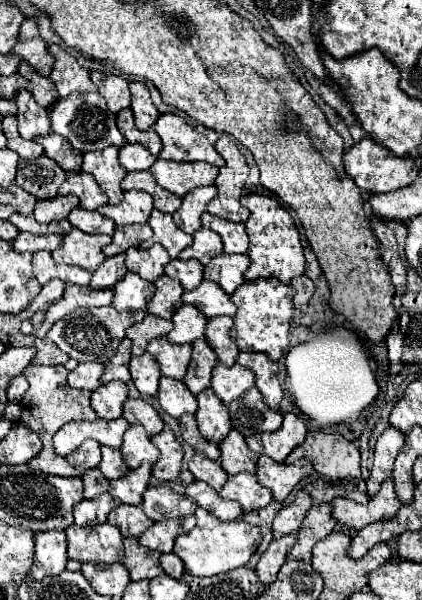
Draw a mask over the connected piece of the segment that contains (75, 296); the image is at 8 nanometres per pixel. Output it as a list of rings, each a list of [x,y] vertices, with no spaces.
[[[68,286],[62,300],[56,302],[44,314],[42,326],[36,330],[36,336],[44,338],[56,320],[60,320],[78,306],[110,306],[112,296],[114,296],[112,290],[92,290],[90,286]]]

